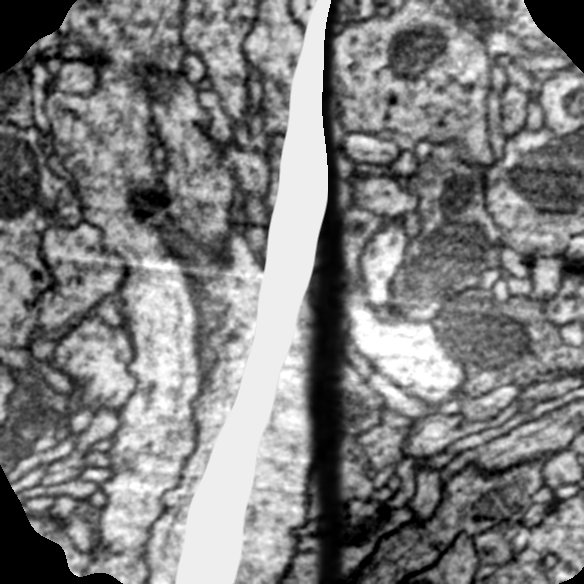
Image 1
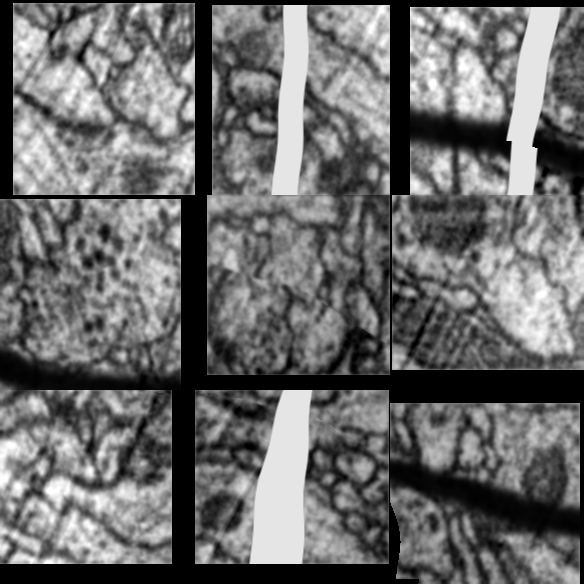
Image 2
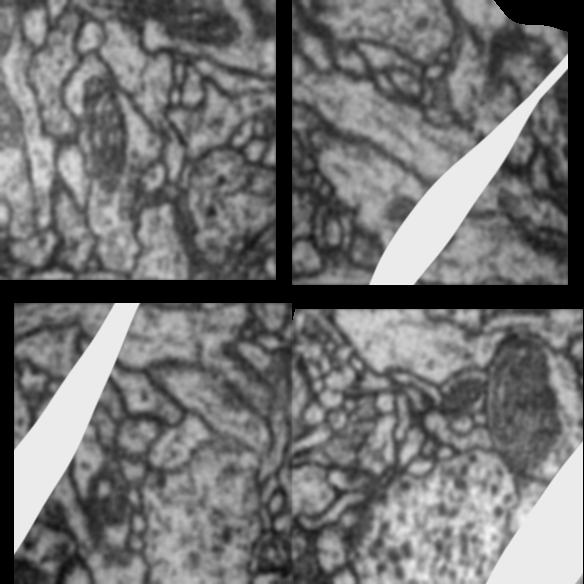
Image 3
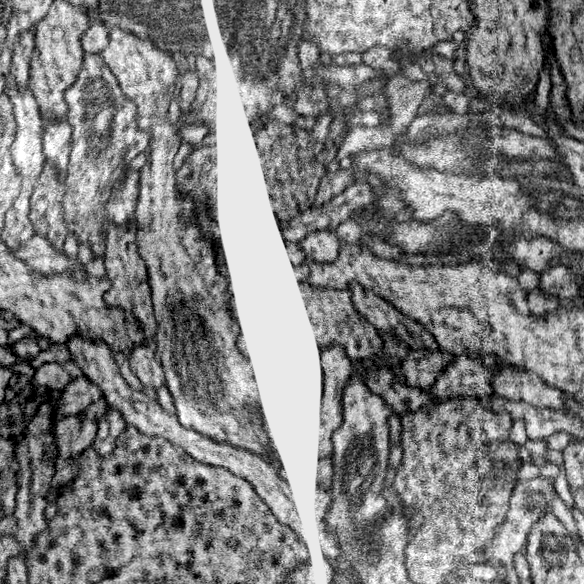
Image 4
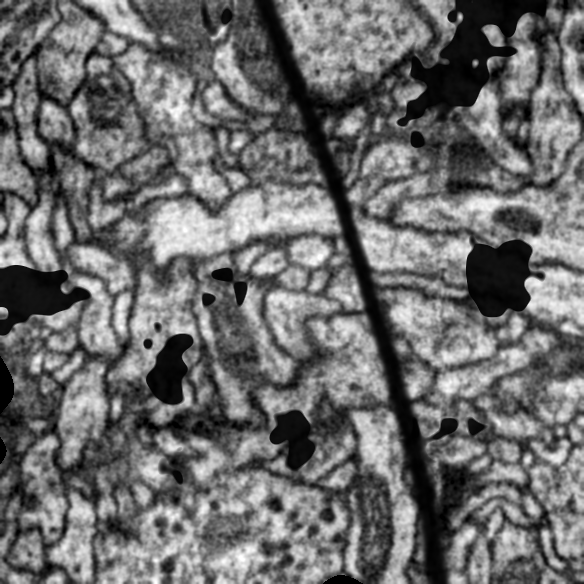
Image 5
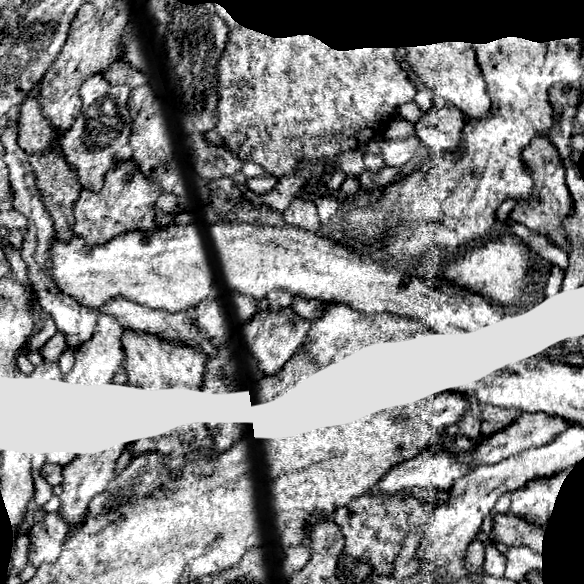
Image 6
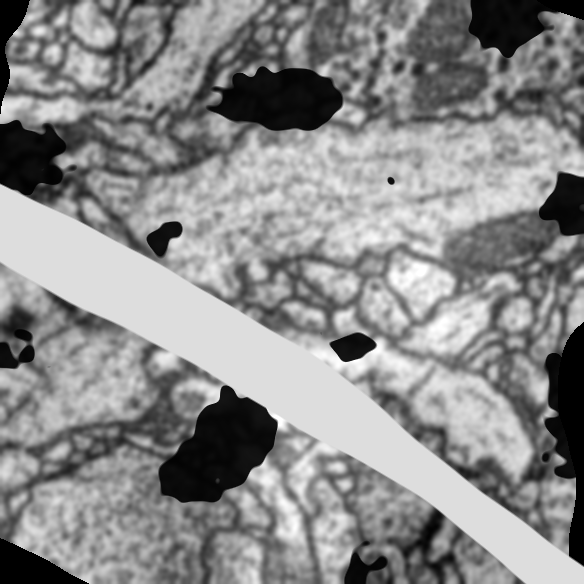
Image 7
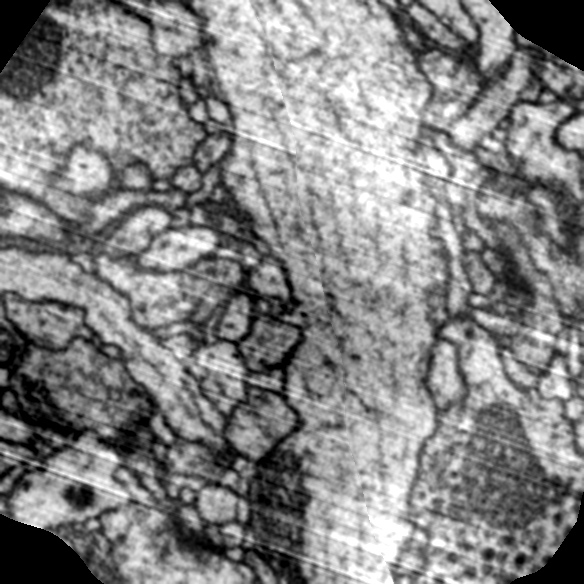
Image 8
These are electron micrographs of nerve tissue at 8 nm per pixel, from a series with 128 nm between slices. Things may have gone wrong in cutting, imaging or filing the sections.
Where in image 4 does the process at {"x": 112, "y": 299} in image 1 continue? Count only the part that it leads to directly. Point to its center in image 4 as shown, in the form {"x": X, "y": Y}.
{"x": 460, "y": 104}

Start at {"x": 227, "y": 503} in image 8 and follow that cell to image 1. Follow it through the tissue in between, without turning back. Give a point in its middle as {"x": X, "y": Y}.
{"x": 562, "y": 467}

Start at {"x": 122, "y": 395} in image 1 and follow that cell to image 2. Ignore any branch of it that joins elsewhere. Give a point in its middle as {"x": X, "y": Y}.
{"x": 249, "y": 87}

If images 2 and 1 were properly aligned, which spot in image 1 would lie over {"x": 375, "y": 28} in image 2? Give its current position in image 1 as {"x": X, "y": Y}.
{"x": 212, "y": 394}

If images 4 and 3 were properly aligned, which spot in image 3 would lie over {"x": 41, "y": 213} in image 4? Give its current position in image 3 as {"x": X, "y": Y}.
{"x": 65, "y": 207}

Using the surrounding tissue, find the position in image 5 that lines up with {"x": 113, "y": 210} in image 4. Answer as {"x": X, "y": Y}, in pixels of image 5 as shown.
{"x": 148, "y": 217}

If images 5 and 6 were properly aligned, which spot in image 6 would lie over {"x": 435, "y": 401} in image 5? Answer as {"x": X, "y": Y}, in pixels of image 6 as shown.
{"x": 426, "y": 493}

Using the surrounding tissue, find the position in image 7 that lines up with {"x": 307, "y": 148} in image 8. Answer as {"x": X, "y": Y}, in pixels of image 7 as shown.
{"x": 125, "y": 337}

